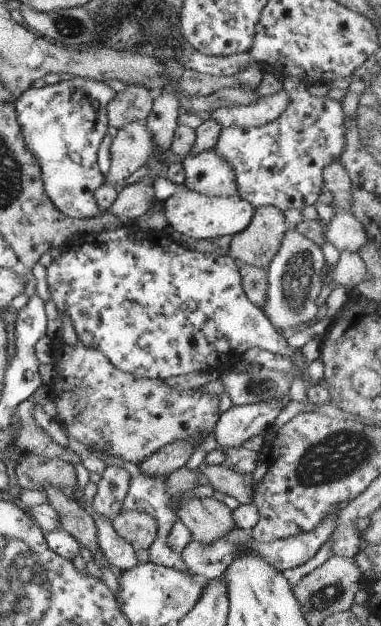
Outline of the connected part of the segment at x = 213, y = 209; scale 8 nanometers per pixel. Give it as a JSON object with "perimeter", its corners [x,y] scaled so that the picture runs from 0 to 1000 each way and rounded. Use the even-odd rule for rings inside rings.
{"perimeter":[[[486,299],[467,302],[430,321],[423,321],[423,326],[423,342],[449,366],[472,375],[512,383],[583,379],[588,375],[612,377],[651,359],[669,332],[625,312],[551,315],[491,304]]]}

